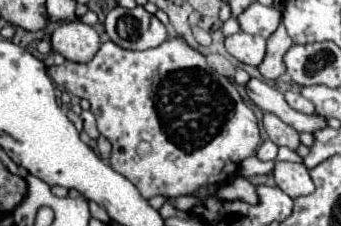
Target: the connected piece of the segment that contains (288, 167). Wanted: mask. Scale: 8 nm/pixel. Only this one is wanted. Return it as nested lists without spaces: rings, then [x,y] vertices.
[[[278,161],[274,165],[274,171],[272,171],[274,179],[276,179],[276,185],[286,193],[290,195],[292,199],[296,197],[302,197],[302,195],[310,195],[314,193],[314,183],[308,175],[308,169],[306,165],[300,165],[300,163],[288,163],[288,161]]]

